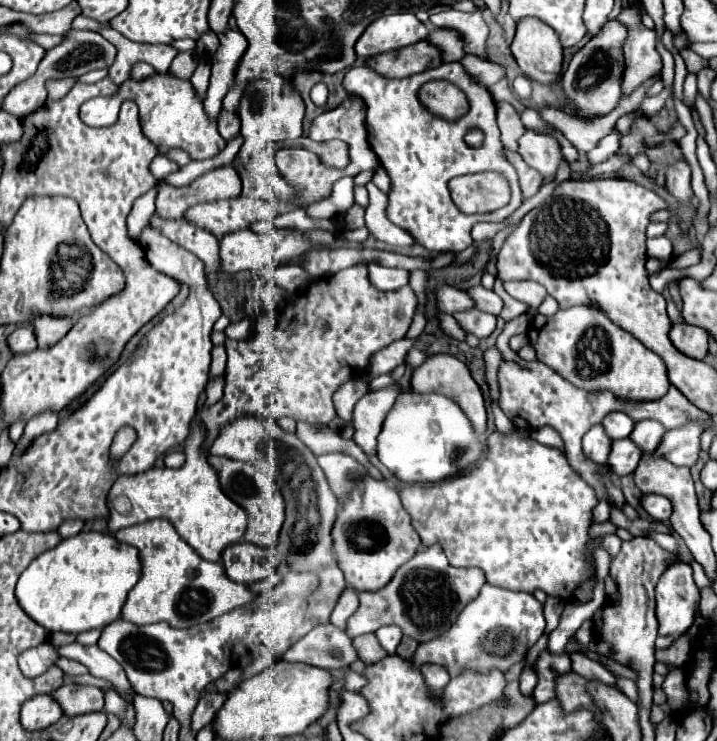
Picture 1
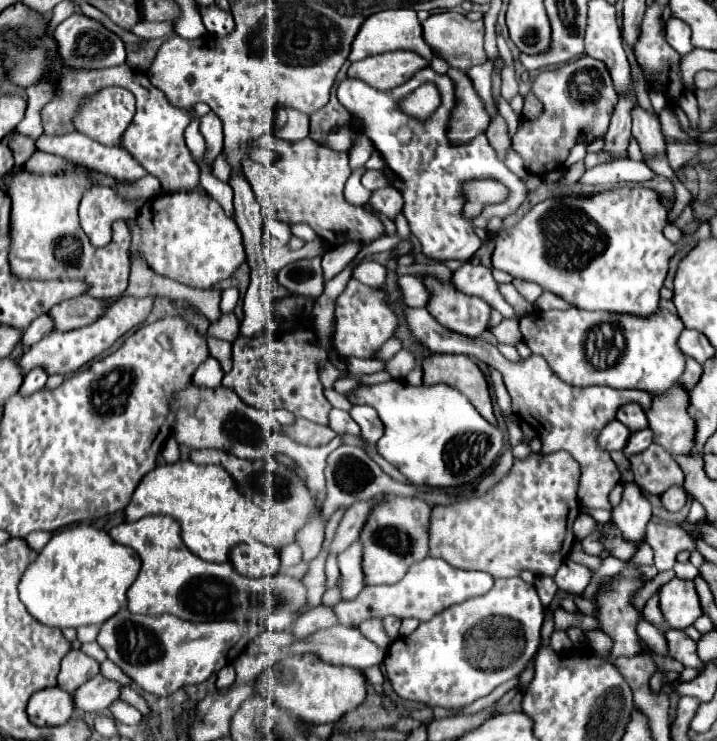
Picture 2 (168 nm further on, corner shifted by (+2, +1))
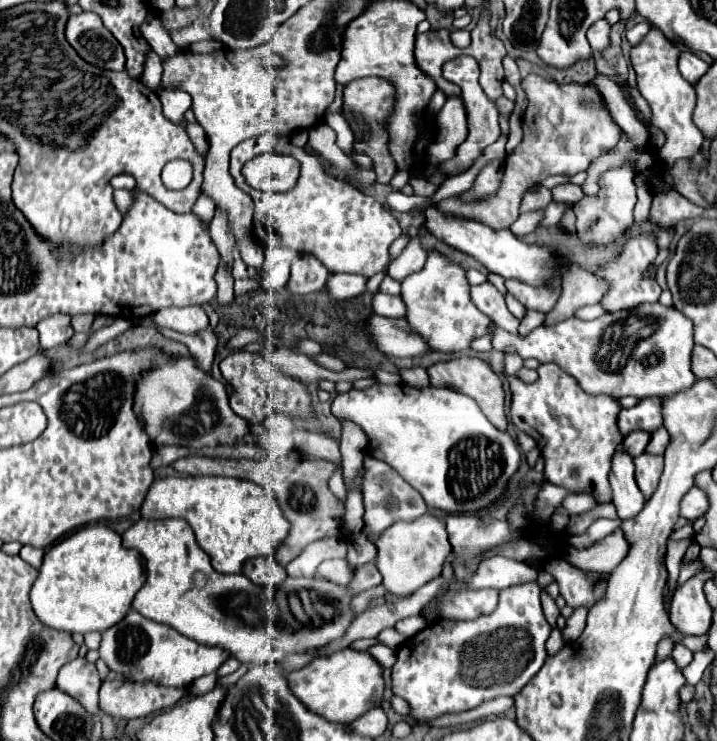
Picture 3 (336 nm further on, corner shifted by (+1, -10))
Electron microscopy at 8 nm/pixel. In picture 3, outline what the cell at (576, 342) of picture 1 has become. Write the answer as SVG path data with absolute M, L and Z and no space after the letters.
M659 301L641 303L641 307L633 307L631 311L613 311L593 321L573 317L553 327L541 325L527 337L495 329L491 345L499 351L513 345L523 359L533 357L539 363L557 363L591 395L605 393L615 399L625 395L637 399L651 395L669 397L689 389L697 381L691 371L691 353L695 347L693 321L675 307L665 307Z

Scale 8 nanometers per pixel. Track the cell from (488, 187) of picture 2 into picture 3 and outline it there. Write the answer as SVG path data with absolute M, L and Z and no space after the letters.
M531 73L521 81L521 87L529 99L529 105L521 117L523 139L517 149L505 157L503 179L497 195L493 195L493 199L485 199L485 203L457 203L457 197L449 197L437 203L439 211L477 219L493 229L507 229L513 221L517 221L519 203L527 189L551 175L577 175L587 171L593 159L605 155L617 145L621 135L619 125L611 119L593 85L559 85Z

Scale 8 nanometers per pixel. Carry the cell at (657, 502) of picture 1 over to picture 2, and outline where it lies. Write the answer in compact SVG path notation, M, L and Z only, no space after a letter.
M672 486L660 496L660 500L668 512L678 512L686 504L686 490L680 486Z

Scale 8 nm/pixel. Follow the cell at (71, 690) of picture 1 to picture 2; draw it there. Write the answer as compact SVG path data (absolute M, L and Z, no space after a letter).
M98 674L72 694L74 706L80 714L102 712L118 698L118 690L120 690L120 684L106 680L102 674Z

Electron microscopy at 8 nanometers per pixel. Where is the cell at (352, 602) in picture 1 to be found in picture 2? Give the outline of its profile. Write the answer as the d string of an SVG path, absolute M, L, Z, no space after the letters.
M358 542L350 544L346 552L338 556L340 568L340 596L342 600L352 600L364 588L364 574L362 574L362 548Z

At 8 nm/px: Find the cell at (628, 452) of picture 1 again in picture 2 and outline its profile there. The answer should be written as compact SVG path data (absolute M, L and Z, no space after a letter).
M648 428L640 432L632 432L632 440L628 440L628 444L624 446L624 454L630 458L634 454L644 452L650 444L652 444L652 432Z

